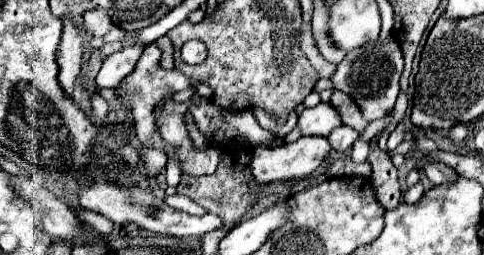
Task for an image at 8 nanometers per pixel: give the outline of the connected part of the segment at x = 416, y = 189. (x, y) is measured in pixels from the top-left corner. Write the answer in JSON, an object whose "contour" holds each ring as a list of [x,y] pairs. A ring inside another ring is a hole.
{"contour":[[[421,181],[411,185],[411,187],[407,187],[405,193],[403,193],[403,201],[405,203],[417,203],[421,197],[423,197],[423,183]]]}

